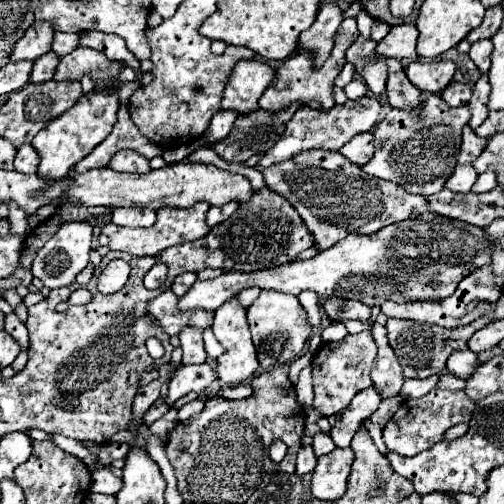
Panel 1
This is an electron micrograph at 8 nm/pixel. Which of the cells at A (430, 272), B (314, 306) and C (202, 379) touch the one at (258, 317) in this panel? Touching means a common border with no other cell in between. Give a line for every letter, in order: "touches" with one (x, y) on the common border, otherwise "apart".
A: touches (280, 290)
B: touches (305, 311)
C: apart

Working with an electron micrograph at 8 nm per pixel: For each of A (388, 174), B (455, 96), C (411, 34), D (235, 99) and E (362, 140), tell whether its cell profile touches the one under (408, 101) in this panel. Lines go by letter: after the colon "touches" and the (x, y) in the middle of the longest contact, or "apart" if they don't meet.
A: touches (409, 108)
B: apart
C: touches (392, 57)
D: apart
E: apart

